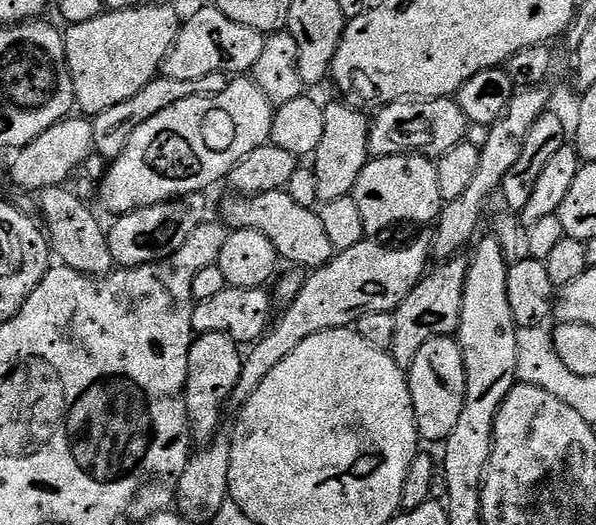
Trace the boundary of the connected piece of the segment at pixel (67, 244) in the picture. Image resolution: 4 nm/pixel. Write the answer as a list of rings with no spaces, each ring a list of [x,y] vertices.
[[[62,186],[60,188],[47,188],[40,193],[41,212],[45,215],[43,219],[43,228],[47,233],[51,245],[51,252],[54,257],[57,256],[62,265],[71,270],[75,270],[79,274],[87,274],[88,276],[106,277],[110,272],[114,271],[113,255],[111,254],[111,246],[109,245],[109,233],[106,225],[101,225],[101,220],[72,192],[72,187]]]

